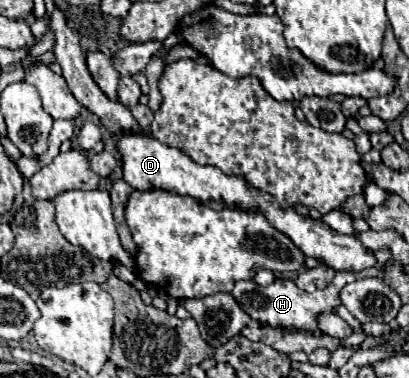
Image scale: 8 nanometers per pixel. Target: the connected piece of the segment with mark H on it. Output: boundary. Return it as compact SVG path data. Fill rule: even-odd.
M384 248L378 250L376 253L378 263L376 267L366 269L360 273L354 275L348 275L348 273L336 273L334 281L322 289L322 291L314 291L314 293L306 293L302 289L298 289L290 279L276 279L272 285L258 285L256 281L240 281L234 285L234 289L230 291L232 297L238 301L238 305L258 323L266 323L266 325L272 325L272 327L296 327L296 329L306 329L306 331L316 331L316 317L320 313L326 313L326 311L334 311L338 305L340 305L340 289L350 283L352 279L362 279L368 277L377 277L381 273L381 268L384 263L390 258L389 251Z

